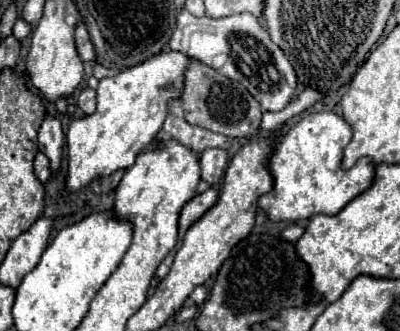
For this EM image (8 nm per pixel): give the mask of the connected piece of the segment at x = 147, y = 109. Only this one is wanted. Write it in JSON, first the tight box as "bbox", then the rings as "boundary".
{"bbox":[66,48,190,190],"boundary":[[[166,48],[134,68],[100,80],[100,90],[96,90],[100,94],[96,112],[82,120],[74,120],[68,130],[70,136],[66,134],[70,190],[80,190],[98,176],[108,176],[134,164],[138,152],[148,148],[160,132],[166,120],[168,102],[184,94],[184,72],[190,62],[190,56]]]}

